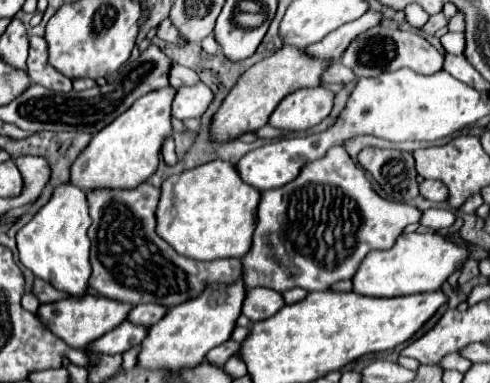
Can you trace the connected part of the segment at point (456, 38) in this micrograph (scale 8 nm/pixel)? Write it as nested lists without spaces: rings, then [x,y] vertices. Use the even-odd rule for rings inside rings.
[[[447,32],[445,36],[441,36],[441,44],[449,54],[463,54],[463,50],[465,50],[465,34]]]

